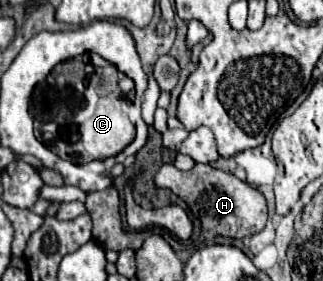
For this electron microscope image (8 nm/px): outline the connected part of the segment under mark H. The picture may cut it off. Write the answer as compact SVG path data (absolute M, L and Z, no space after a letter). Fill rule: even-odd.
M171 163L161 165L161 169L155 175L155 187L177 193L189 205L189 209L193 209L193 215L199 217L203 225L205 239L213 239L217 235L245 239L263 231L267 223L267 203L263 193L237 179L235 175L215 169L211 165L197 163L191 171L179 171Z

